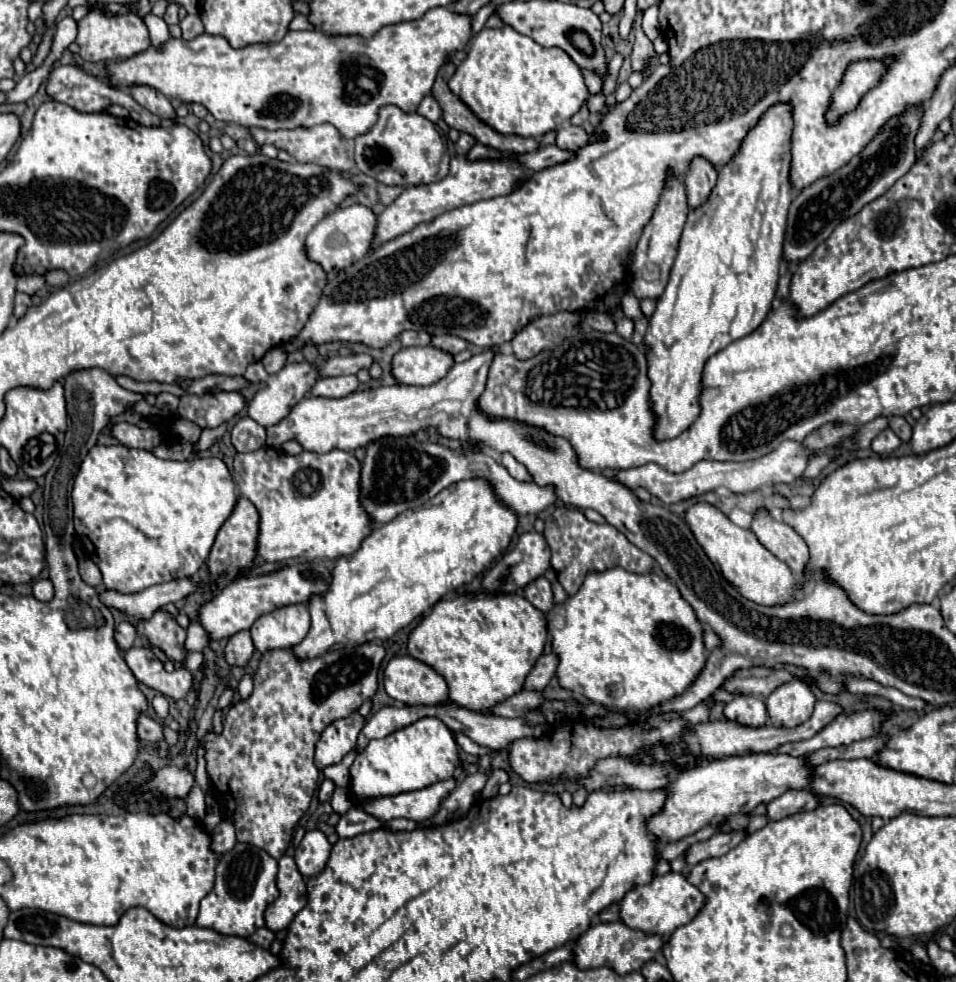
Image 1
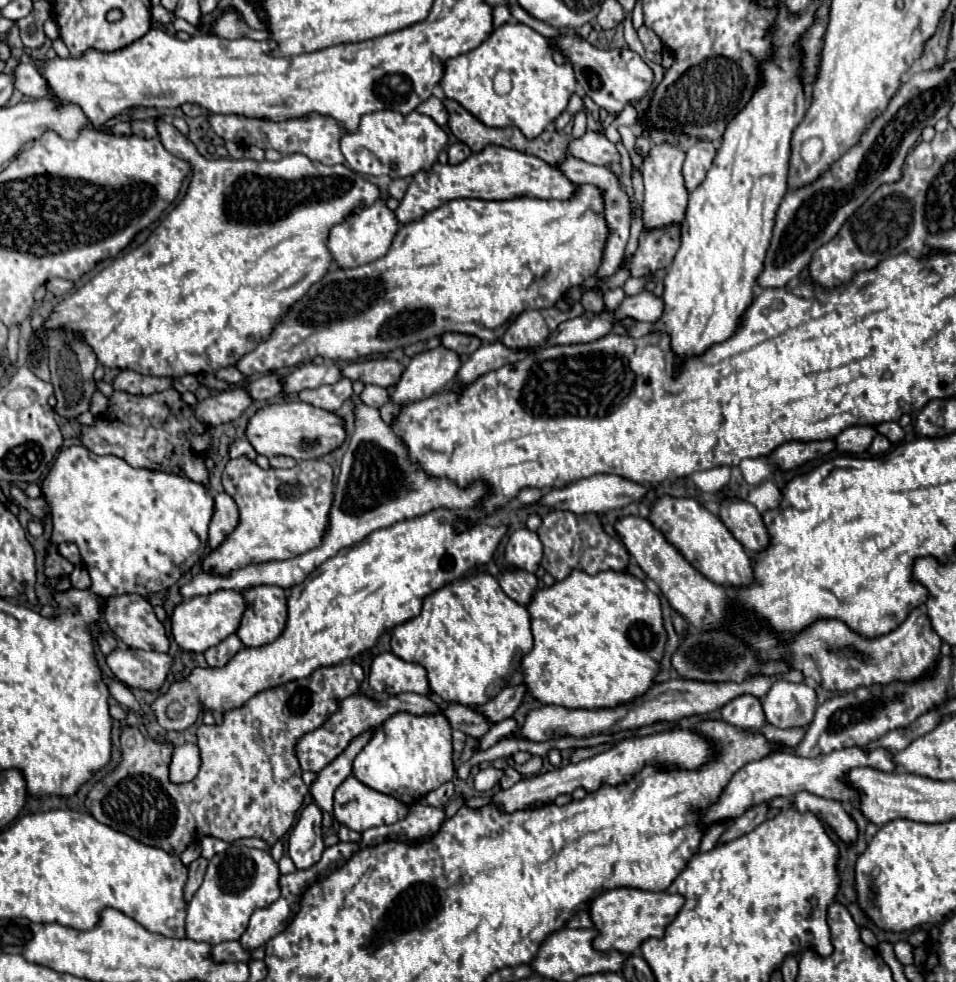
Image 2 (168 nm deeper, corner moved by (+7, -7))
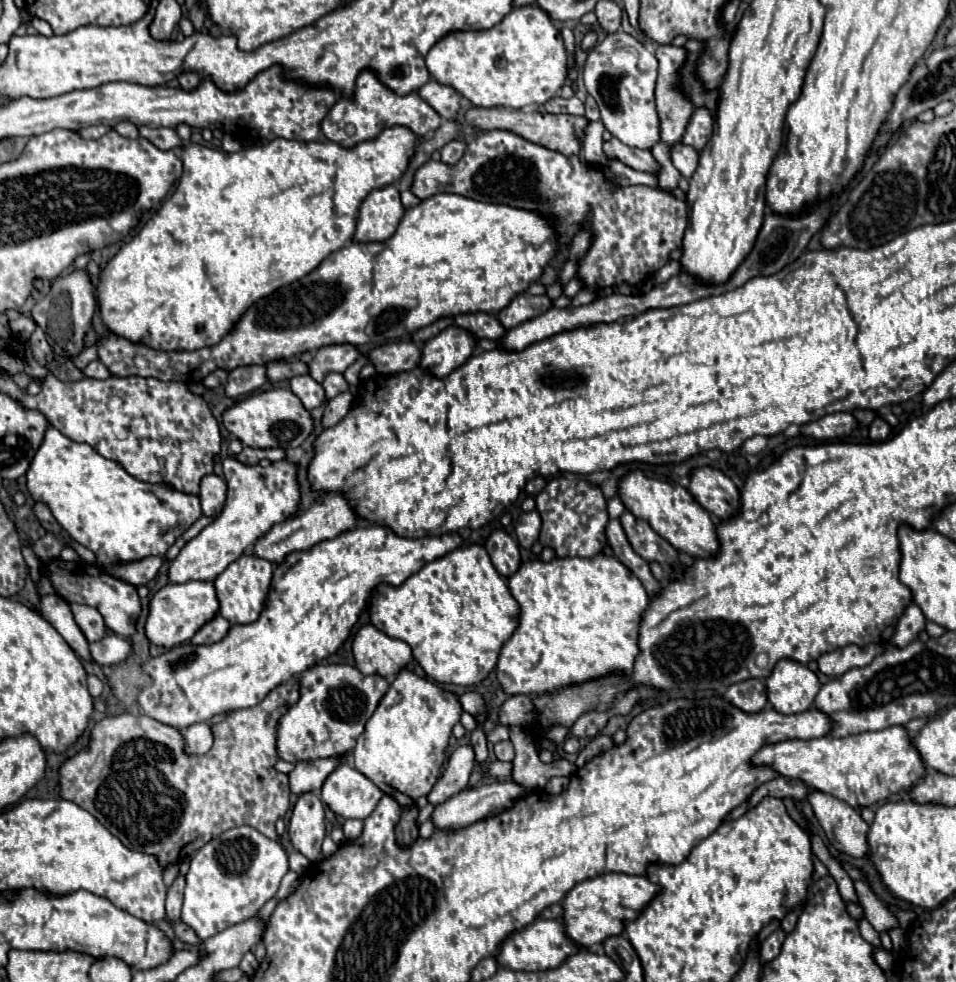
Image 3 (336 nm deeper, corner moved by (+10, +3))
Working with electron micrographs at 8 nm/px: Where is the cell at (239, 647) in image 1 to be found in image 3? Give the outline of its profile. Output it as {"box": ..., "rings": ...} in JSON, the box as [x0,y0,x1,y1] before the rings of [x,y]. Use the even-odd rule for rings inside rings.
{"box":[191,615,231,645],"rings":[[[217,615],[215,619],[211,619],[209,623],[205,623],[205,625],[195,633],[195,637],[191,639],[191,643],[193,643],[193,645],[217,643],[217,641],[221,641],[221,639],[229,633],[229,629],[231,629],[229,621],[227,621],[225,617],[221,617],[221,615]]]}

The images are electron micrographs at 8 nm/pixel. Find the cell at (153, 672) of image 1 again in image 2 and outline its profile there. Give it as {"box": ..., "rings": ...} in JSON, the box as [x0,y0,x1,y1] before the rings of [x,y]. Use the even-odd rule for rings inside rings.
{"box":[106,649,170,691],"rings":[[[114,649],[106,655],[106,663],[114,677],[124,685],[156,691],[170,669],[170,663],[164,663],[164,657],[166,655],[142,649]]]}

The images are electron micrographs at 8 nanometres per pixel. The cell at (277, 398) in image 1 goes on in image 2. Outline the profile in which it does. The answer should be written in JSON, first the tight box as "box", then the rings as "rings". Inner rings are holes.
{"box":[284,363,342,393],"rings":[[[336,363],[328,365],[298,365],[284,377],[286,393],[298,393],[302,389],[316,389],[320,385],[334,385],[342,379],[342,369]]]}

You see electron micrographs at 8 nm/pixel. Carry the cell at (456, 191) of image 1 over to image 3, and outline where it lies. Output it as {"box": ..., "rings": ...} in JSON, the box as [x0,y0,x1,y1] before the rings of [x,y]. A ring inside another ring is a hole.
{"box":[411,131,687,291],"rings":[[[487,131],[475,137],[469,145],[461,161],[453,167],[445,165],[443,161],[433,161],[429,159],[425,165],[421,165],[413,177],[411,183],[411,193],[419,199],[427,199],[437,193],[457,193],[465,195],[477,201],[487,201],[487,203],[505,203],[521,209],[533,209],[539,211],[547,217],[551,217],[559,229],[559,241],[561,241],[561,253],[555,257],[555,261],[545,269],[541,281],[545,285],[551,285],[557,279],[557,265],[565,261],[565,253],[569,239],[575,235],[581,223],[591,223],[593,231],[593,245],[589,253],[581,259],[579,263],[579,273],[585,281],[585,289],[589,291],[599,291],[607,285],[619,285],[619,283],[629,283],[637,285],[639,281],[651,277],[657,269],[661,269],[669,253],[681,247],[683,231],[687,227],[687,203],[683,199],[677,199],[665,191],[647,187],[647,185],[635,185],[635,187],[619,187],[613,189],[605,183],[603,173],[597,165],[585,165],[579,157],[565,157],[557,151],[549,151],[537,143],[531,143],[527,139],[521,139],[519,135],[511,131]]]}

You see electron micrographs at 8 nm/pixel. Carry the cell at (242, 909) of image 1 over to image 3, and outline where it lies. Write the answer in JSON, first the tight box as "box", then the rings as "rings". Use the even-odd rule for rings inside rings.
{"box":[181,827,289,941],"rings":[[[235,827],[221,837],[211,839],[191,859],[187,871],[181,921],[187,923],[201,941],[217,935],[225,927],[255,915],[269,899],[277,895],[283,875],[289,871],[287,853],[279,841],[267,839],[253,827]]]}

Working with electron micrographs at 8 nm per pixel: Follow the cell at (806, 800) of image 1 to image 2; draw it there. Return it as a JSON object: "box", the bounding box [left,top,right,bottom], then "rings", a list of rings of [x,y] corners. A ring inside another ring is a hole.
{"box":[794,791,858,845],"rings":[[[802,791],[794,797],[794,807],[800,813],[814,813],[822,823],[826,823],[828,827],[832,827],[832,831],[838,835],[840,841],[844,841],[846,845],[856,843],[858,839],[858,825],[856,821],[844,811],[840,801],[832,801],[832,799],[824,799],[818,795],[812,795],[808,791]]]}

